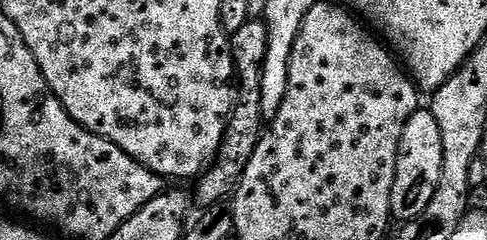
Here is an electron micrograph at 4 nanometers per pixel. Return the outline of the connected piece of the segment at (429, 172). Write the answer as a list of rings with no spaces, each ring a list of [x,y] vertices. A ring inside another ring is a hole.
[[[421,107],[414,115],[410,115],[402,131],[402,143],[398,143],[398,167],[394,175],[394,191],[390,195],[393,218],[400,223],[418,219],[418,215],[426,211],[430,199],[434,199],[438,179],[442,179],[442,131],[438,131],[438,119],[434,119],[431,108]]]

